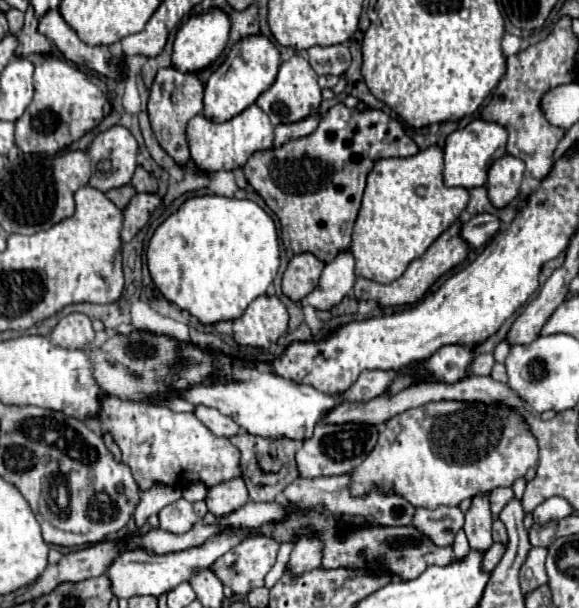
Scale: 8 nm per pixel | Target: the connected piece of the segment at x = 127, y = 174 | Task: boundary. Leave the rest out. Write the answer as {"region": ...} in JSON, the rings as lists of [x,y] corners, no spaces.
{"region":[[[116,125],[94,137],[88,155],[92,161],[90,185],[106,193],[132,179],[138,165],[138,143],[126,127]]]}

